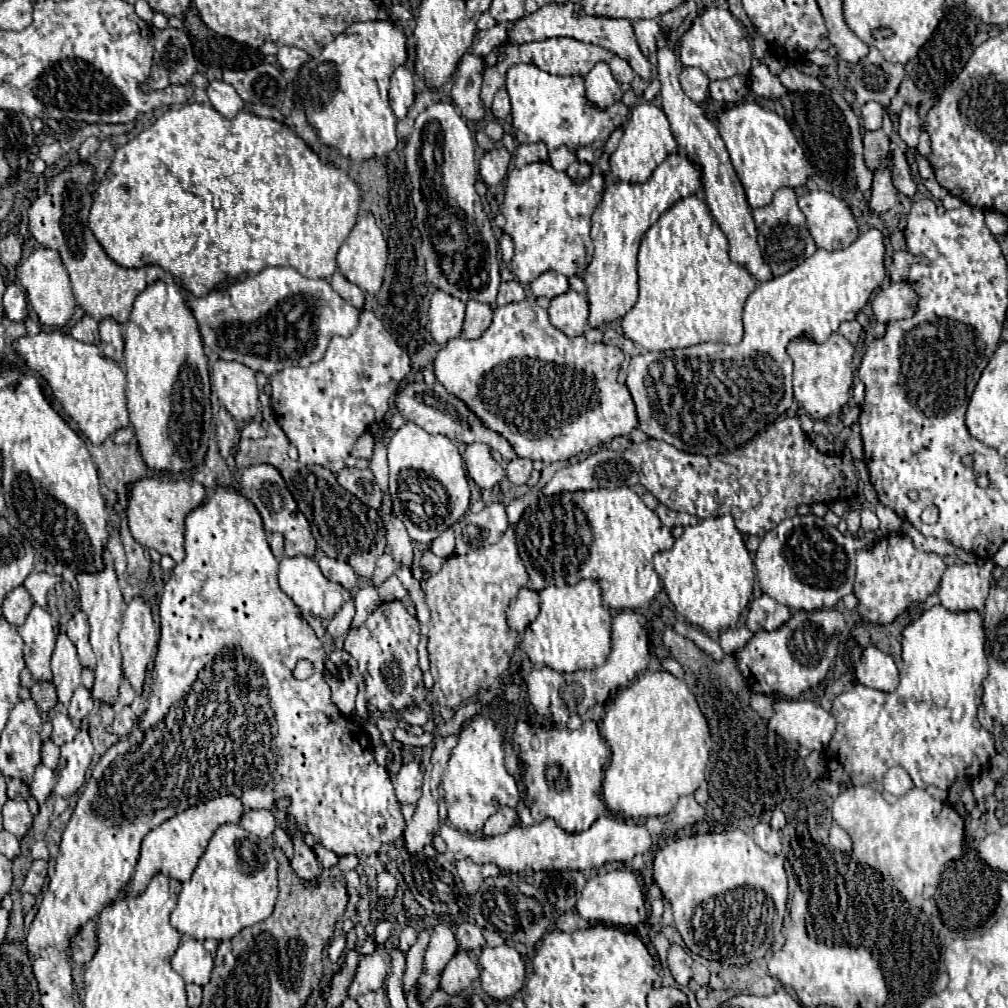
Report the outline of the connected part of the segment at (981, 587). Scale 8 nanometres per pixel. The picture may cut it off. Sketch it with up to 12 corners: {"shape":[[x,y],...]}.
{"shape":[[952,564],[940,602],[952,612],[984,610],[994,566]]}

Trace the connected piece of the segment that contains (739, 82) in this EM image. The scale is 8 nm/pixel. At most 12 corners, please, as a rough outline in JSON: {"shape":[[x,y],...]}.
{"shape":[[744,76],[711,81],[710,98],[742,102],[750,92]]}

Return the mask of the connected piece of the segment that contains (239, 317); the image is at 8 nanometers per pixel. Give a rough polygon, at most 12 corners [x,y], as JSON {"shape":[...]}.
{"shape":[[274,266],[186,304],[208,356],[318,362],[360,312]]}

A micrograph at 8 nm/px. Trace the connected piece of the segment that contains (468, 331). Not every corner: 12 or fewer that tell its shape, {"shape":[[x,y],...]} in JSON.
{"shape":[[466,304],[462,336],[480,338],[492,324],[492,306]]}

